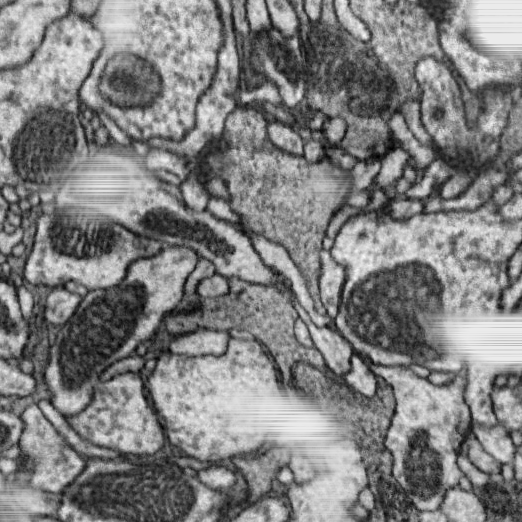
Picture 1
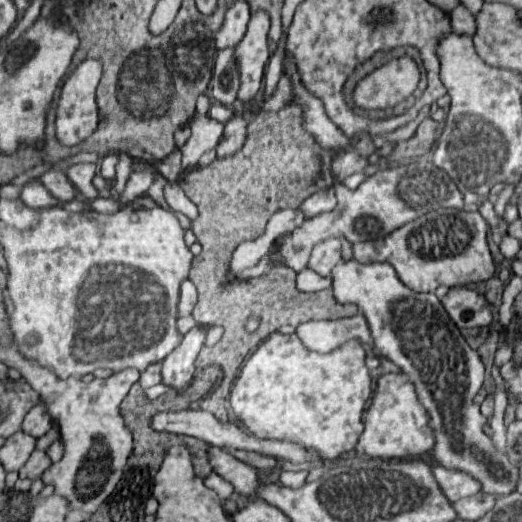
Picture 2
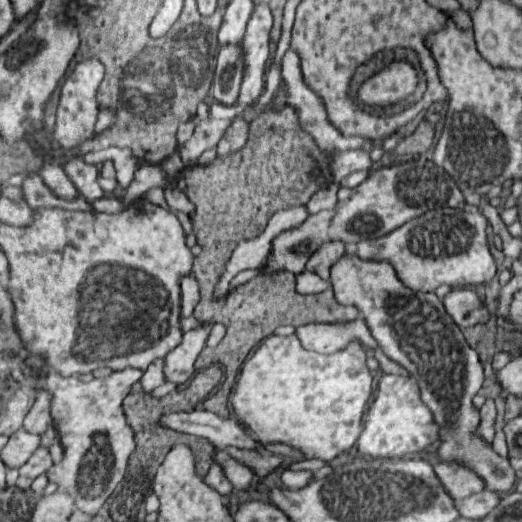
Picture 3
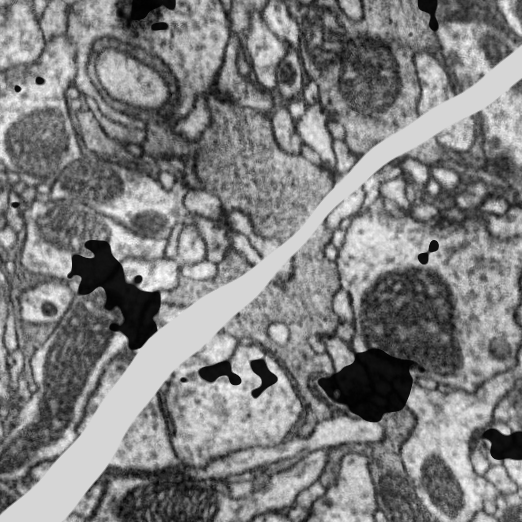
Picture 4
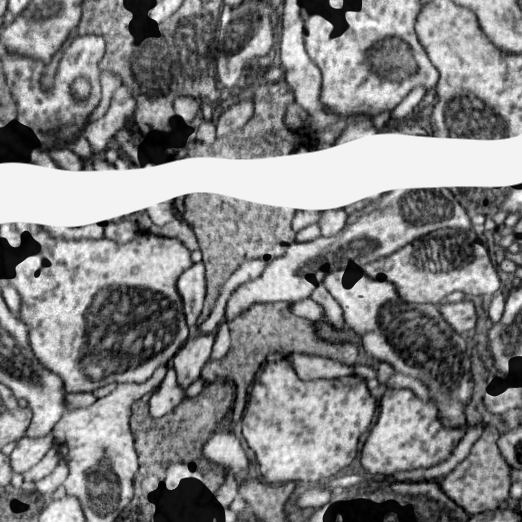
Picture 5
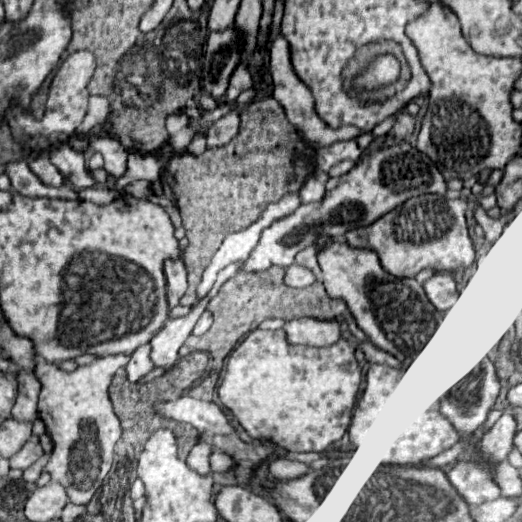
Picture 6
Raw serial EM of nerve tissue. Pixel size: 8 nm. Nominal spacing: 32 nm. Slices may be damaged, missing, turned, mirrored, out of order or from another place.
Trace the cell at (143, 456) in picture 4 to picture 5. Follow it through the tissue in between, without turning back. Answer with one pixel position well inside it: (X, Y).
(407, 437)

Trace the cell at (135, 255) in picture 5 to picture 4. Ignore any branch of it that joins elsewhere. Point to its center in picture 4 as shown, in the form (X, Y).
(392, 267)

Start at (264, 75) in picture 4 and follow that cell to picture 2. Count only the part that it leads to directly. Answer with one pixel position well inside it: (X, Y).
(251, 57)

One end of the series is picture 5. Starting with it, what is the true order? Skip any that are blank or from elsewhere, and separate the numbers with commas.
5, 1, 6, 3, 2, 4

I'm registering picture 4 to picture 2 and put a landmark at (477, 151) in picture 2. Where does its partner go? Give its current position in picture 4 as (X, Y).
(36, 143)

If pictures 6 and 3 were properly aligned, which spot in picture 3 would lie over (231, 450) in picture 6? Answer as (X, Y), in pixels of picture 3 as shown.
(248, 463)

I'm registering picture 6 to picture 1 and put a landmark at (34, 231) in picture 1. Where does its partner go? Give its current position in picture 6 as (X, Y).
(467, 216)

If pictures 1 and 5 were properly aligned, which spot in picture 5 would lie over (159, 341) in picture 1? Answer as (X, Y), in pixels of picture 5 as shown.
(364, 361)

